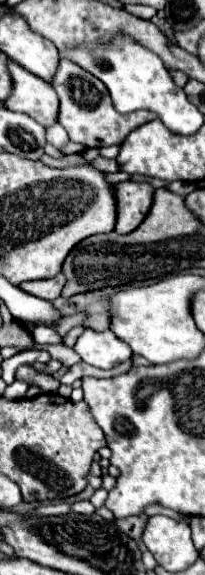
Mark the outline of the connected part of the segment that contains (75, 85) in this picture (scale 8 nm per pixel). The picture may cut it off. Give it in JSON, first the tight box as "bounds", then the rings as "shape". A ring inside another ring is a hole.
{"bounds":[51,60,157,148],"shape":[[[69,60],[59,62],[57,74],[53,76],[51,84],[59,96],[59,116],[57,116],[59,124],[67,130],[71,142],[83,144],[87,148],[121,146],[131,130],[157,118],[157,114],[149,110],[137,110],[133,114],[119,114],[113,108],[113,102],[105,84]]]}

